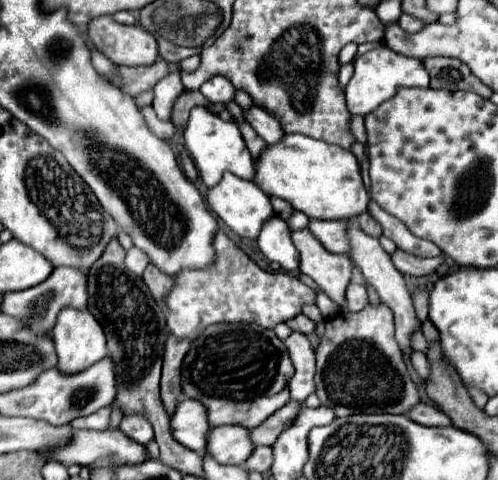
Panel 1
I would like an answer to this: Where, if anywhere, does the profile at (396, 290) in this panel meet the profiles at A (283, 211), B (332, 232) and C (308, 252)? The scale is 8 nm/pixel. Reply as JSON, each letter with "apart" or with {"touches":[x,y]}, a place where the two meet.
{"A":"apart","B":{"touches":[347,237]},"C":{"touches":[350,261]}}

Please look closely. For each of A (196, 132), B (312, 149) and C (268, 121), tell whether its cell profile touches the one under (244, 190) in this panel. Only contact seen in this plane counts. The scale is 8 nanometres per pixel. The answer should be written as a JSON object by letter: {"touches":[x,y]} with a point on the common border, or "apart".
{"A":{"touches":[230,173]},"B":{"touches":[260,188]},"C":"apart"}

